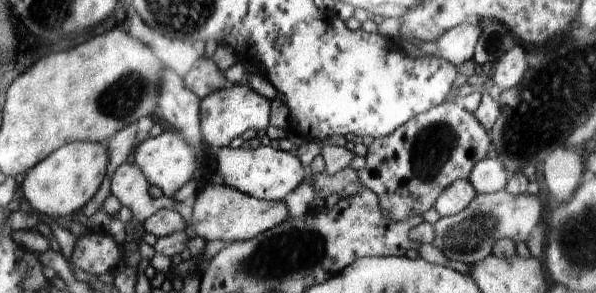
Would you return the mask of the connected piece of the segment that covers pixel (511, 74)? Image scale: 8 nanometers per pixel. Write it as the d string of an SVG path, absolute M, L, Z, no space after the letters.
M516 45L507 51L497 64L492 66L491 79L496 86L503 90L511 89L521 83L527 71L527 57L525 49L521 45Z

